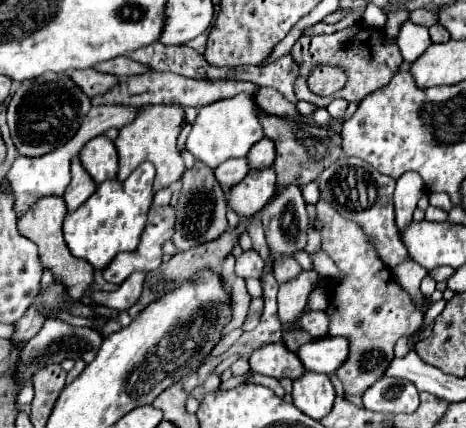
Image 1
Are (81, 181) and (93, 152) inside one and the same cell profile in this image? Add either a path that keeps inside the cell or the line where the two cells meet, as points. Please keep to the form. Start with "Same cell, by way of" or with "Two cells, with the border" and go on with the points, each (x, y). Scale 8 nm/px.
Two cells, with the border (79, 156), (80, 161), (84, 166), (84, 169), (88, 171), (88, 173), (92, 176), (92, 179), (94, 179), (94, 181), (97, 184)

